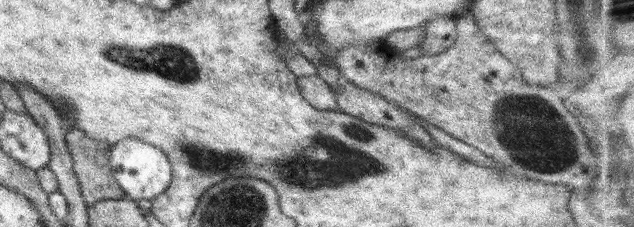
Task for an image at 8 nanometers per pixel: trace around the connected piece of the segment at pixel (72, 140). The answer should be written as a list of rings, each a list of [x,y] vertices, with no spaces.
[[[75,127],[65,133],[65,143],[68,154],[70,154],[73,161],[73,171],[79,182],[81,195],[88,207],[101,200],[128,198],[114,178],[113,168],[110,166],[110,145],[88,138],[84,132]]]

